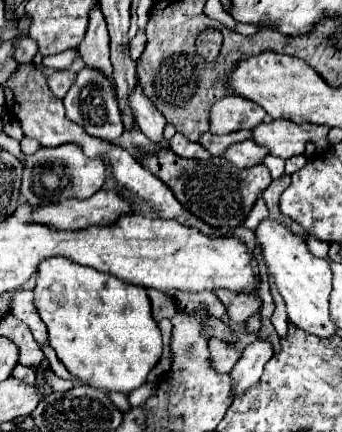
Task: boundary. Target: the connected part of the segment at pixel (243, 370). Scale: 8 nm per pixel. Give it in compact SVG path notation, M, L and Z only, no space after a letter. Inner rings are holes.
M256 338L252 344L248 344L242 352L242 358L236 362L236 366L230 372L230 376L236 384L234 394L240 394L240 392L248 390L248 386L256 384L262 376L264 364L272 356L274 356L274 350L272 350L272 344L268 340Z

